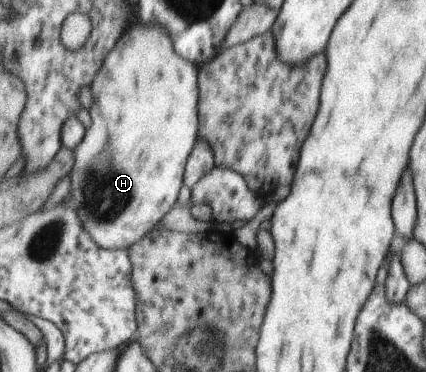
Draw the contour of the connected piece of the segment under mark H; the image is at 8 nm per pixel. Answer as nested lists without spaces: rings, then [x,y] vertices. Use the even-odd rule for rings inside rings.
[[[135,19],[122,39],[113,49],[113,53],[107,55],[103,61],[95,81],[91,87],[93,103],[90,108],[92,125],[85,135],[81,145],[75,151],[75,163],[70,172],[71,181],[71,205],[77,209],[81,220],[84,222],[85,230],[88,231],[92,239],[103,249],[117,251],[117,249],[130,249],[133,245],[141,242],[154,228],[157,228],[159,221],[167,215],[168,211],[177,206],[177,195],[179,189],[184,185],[185,171],[187,169],[189,157],[200,138],[200,71],[199,67],[173,49],[173,39],[169,31],[163,25],[145,25]]]

